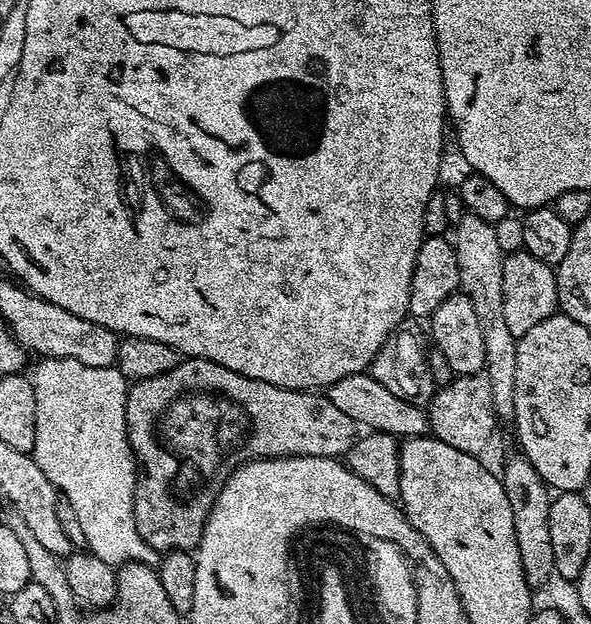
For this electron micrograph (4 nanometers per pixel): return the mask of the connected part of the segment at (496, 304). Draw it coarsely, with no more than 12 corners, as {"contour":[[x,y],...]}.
{"contour":[[494,224],[451,231],[460,290],[475,308],[498,420],[515,413],[517,338],[503,314]]}

